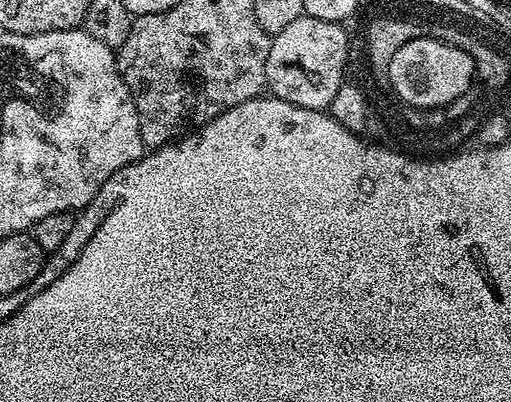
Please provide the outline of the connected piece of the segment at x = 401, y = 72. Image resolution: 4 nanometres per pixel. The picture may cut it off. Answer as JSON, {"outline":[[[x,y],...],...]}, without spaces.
{"outline":[[[430,37],[411,39],[403,43],[389,63],[389,81],[397,98],[421,111],[443,110],[460,97],[468,88],[473,88],[474,77],[469,55],[459,53],[447,46],[438,45]]]}

